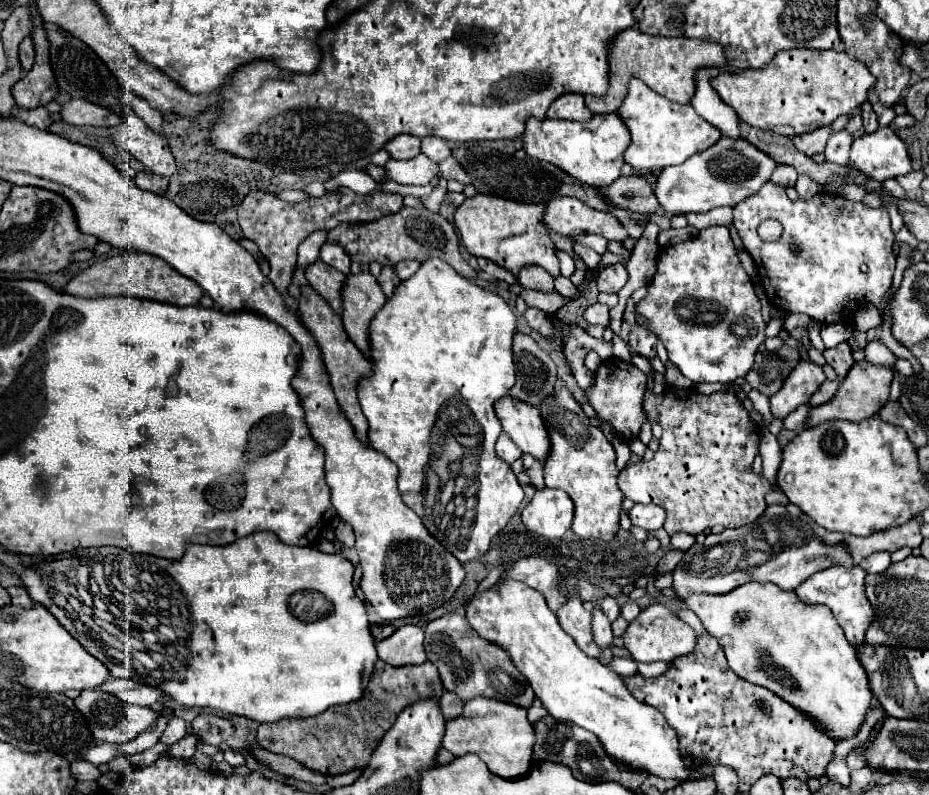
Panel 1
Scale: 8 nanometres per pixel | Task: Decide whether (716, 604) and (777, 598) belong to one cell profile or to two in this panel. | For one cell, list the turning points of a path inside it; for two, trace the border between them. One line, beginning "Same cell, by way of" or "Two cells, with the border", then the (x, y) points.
Same cell, by way of (747, 601)

